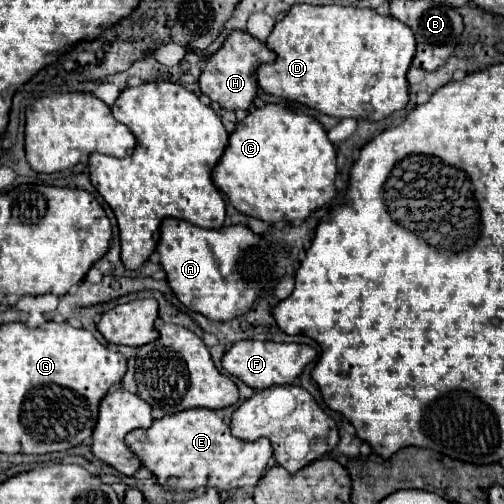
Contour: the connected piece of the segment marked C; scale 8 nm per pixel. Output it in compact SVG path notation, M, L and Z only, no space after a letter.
M266 104L264 108L248 112L248 116L236 124L236 130L230 134L230 142L220 162L212 170L212 182L228 196L230 204L238 212L270 224L306 220L316 208L324 206L336 196L334 178L336 150L328 140L322 124L304 112L286 108L284 104Z

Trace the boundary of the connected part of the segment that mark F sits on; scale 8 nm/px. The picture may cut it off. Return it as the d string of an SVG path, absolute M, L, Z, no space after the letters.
M240 340L224 356L222 366L228 374L240 378L252 390L264 390L276 384L292 384L304 366L316 358L316 350L308 344L276 344L260 340Z

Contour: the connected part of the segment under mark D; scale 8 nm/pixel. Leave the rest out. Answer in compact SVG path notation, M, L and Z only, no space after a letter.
M294 4L282 20L278 20L266 40L266 46L276 52L272 64L256 70L258 86L278 98L306 104L334 118L368 118L382 120L392 112L402 110L408 102L406 72L416 52L412 30L392 16L382 16L370 8L354 6L310 6Z

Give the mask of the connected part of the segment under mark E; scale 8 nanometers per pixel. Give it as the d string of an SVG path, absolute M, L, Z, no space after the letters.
M194 408L194 410L184 410L180 414L164 416L160 420L154 420L150 428L140 428L132 430L126 434L126 444L128 448L140 458L142 466L148 468L158 484L168 490L196 490L200 486L212 486L216 490L234 490L234 488L244 488L244 486L256 486L258 480L264 476L268 460L272 458L272 444L268 438L260 438L256 442L244 442L238 440L230 434L230 426L224 424L224 420L214 412L206 408Z

